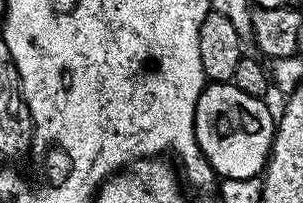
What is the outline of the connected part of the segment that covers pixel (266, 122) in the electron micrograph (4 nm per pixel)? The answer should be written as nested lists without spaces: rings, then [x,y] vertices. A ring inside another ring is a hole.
[[[207,82],[202,88],[200,97],[194,106],[194,132],[196,141],[204,153],[204,157],[212,165],[215,176],[228,178],[254,178],[257,179],[266,170],[266,160],[270,158],[270,147],[274,143],[276,130],[276,115],[270,112],[265,98],[257,99],[248,93],[234,87],[233,82],[215,83]]]

